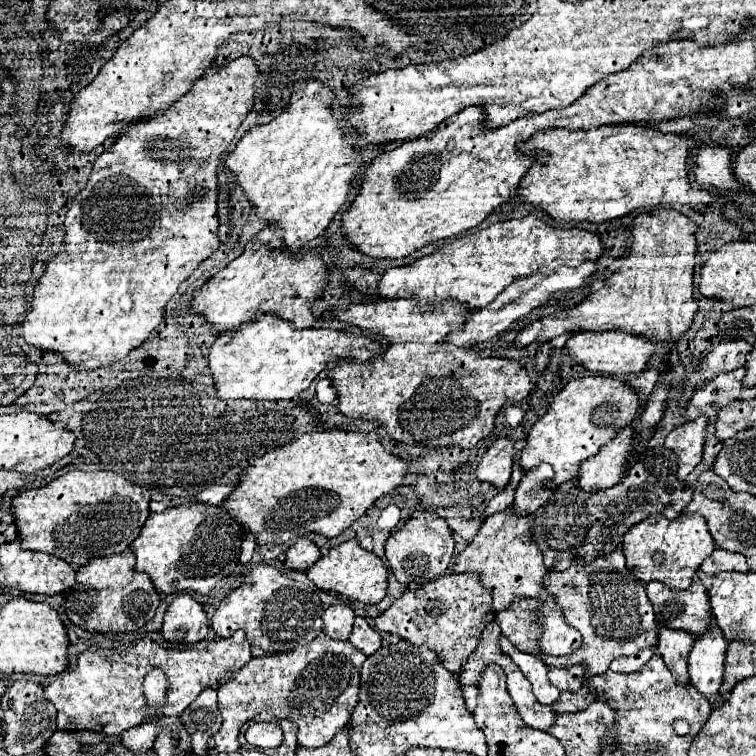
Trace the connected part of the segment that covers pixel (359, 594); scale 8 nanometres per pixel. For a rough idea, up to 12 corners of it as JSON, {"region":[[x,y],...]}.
{"region":[[347,540],[307,578],[321,590],[377,604],[387,568]]}

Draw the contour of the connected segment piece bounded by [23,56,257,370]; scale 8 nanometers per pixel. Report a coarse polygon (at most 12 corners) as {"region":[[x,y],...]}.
{"region":[[239,56],[97,156],[23,338],[125,358],[219,246]]}

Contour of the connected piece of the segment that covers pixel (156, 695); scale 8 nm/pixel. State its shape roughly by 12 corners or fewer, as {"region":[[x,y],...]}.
{"region":[[151,668],[143,680],[149,706],[167,700],[167,674]]}

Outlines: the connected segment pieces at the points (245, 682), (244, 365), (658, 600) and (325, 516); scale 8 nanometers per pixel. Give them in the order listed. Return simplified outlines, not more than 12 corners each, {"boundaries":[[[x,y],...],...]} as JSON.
{"boundaries":[[[325,634],[253,658],[219,688],[207,752],[237,751],[263,710],[327,744],[359,702],[367,656]],[[275,314],[223,332],[223,400],[293,398],[343,356],[343,330]],[[699,580],[687,590],[649,582],[657,626],[697,638],[711,626]],[[323,430],[255,460],[223,502],[257,544],[339,536],[409,464]]]}

